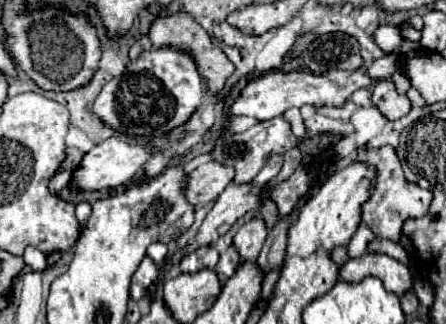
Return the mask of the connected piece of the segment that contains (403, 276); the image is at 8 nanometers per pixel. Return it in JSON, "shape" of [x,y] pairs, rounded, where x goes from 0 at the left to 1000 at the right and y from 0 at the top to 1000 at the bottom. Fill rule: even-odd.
{"shape":[[[814,784],[805,796],[783,796],[760,833],[760,858],[774,870],[809,870],[818,852],[845,852],[863,895],[890,914],[904,914],[926,883],[917,827],[868,784]]]}

